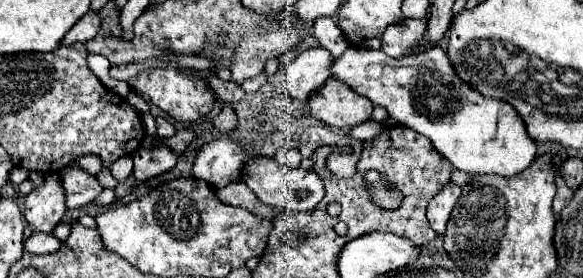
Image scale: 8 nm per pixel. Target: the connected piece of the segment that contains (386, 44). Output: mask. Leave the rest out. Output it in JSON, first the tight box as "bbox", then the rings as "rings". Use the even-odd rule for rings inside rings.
{"bbox":[381,17,427,57],"rings":[[[423,17],[423,19],[403,19],[401,23],[389,25],[389,27],[385,29],[383,37],[381,37],[381,49],[383,49],[387,55],[391,55],[391,57],[403,57],[403,55],[409,51],[409,47],[413,47],[413,45],[419,41],[419,37],[423,35],[425,27],[427,27],[427,19],[425,19],[425,17]]]}

